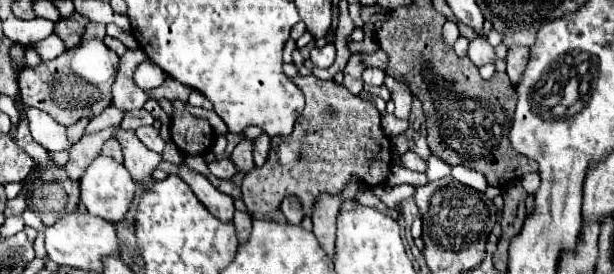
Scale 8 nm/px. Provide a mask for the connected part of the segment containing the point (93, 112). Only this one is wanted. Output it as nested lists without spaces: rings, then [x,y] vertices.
[[[88,22],[82,42],[50,62],[24,68],[18,76],[20,96],[28,106],[50,114],[58,124],[70,126],[80,118],[96,118],[112,104],[112,84],[118,70],[118,54],[104,44],[106,24]]]

